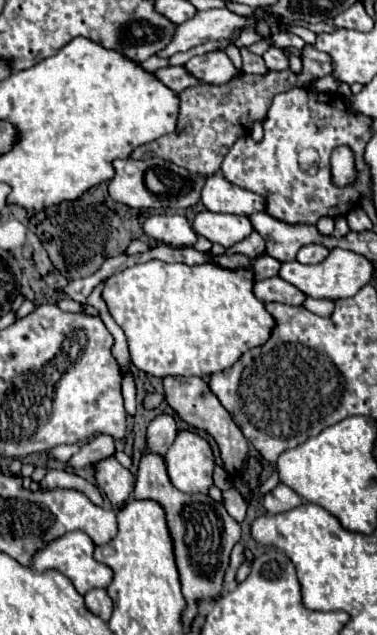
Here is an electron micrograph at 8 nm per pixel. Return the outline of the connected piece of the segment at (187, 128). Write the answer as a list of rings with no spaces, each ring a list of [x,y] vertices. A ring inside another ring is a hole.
[[[306,43],[304,49],[300,51],[300,59],[302,59],[300,73],[294,73],[292,69],[268,71],[266,75],[242,73],[242,75],[238,75],[238,79],[232,79],[230,83],[224,83],[224,85],[202,83],[198,87],[188,87],[186,91],[180,93],[180,115],[178,115],[176,131],[170,135],[164,135],[162,139],[156,139],[154,143],[138,147],[138,151],[134,151],[132,157],[134,159],[162,157],[162,159],[172,161],[178,167],[184,167],[192,173],[202,173],[202,175],[218,173],[224,155],[242,137],[242,133],[250,135],[252,125],[256,121],[266,119],[272,99],[278,93],[290,91],[296,85],[306,87],[326,75],[332,75],[332,71],[334,71],[332,57],[318,51],[310,43]]]

